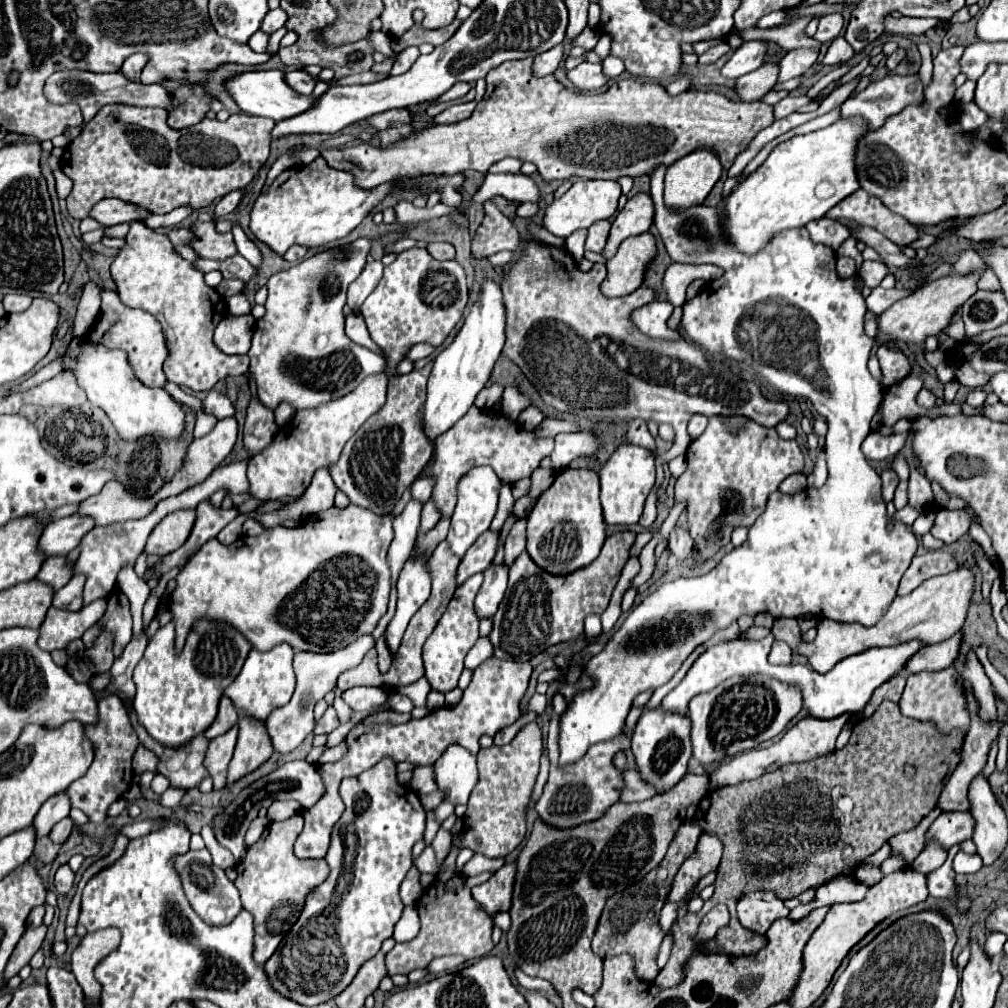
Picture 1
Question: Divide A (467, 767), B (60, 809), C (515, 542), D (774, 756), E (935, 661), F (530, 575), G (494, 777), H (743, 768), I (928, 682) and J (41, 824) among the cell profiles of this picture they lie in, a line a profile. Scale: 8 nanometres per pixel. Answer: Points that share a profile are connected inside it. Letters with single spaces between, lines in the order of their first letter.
A
B J
C
D H
E
F
G
I

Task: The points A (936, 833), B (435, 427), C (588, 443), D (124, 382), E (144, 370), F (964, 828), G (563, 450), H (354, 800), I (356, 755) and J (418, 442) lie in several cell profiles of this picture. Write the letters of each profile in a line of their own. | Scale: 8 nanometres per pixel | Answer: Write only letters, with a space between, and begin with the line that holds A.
A F
B
C G
D
E
H
I
J

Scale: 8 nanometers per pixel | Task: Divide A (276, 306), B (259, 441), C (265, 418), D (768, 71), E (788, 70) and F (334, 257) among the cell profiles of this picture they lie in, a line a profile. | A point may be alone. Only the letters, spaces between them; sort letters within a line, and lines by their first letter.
A F
B C
D
E

